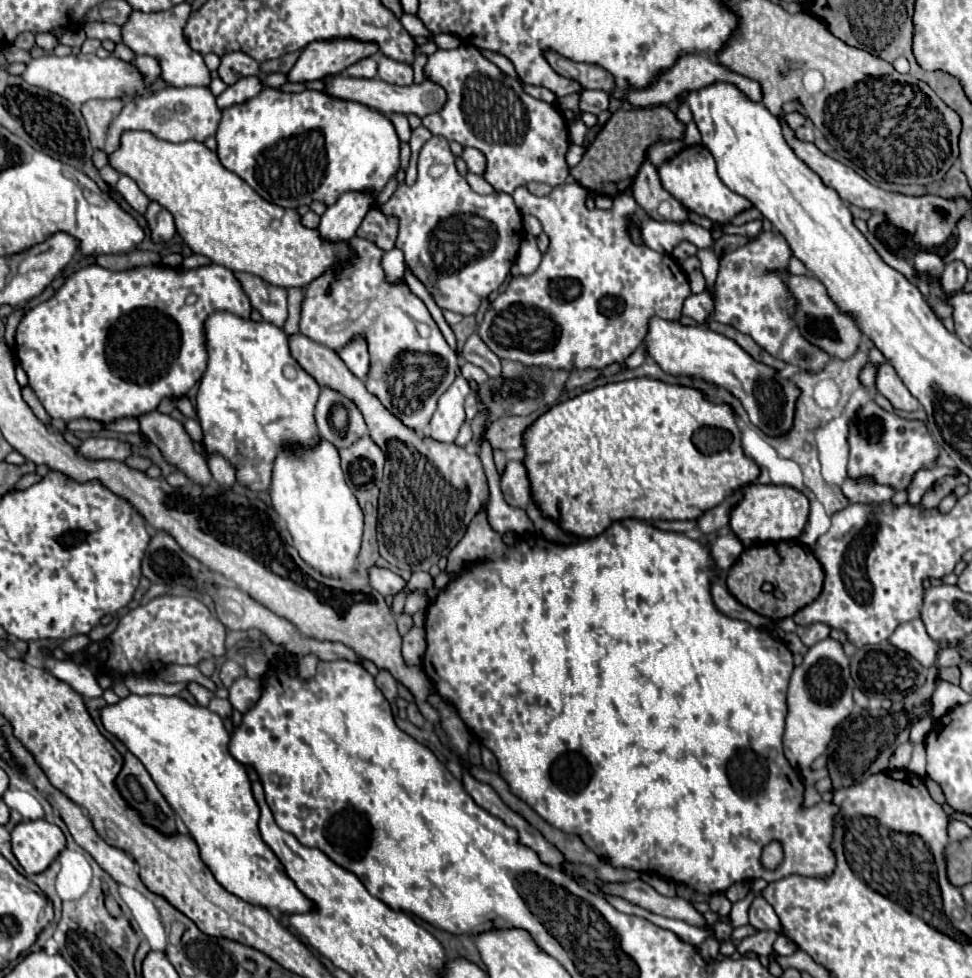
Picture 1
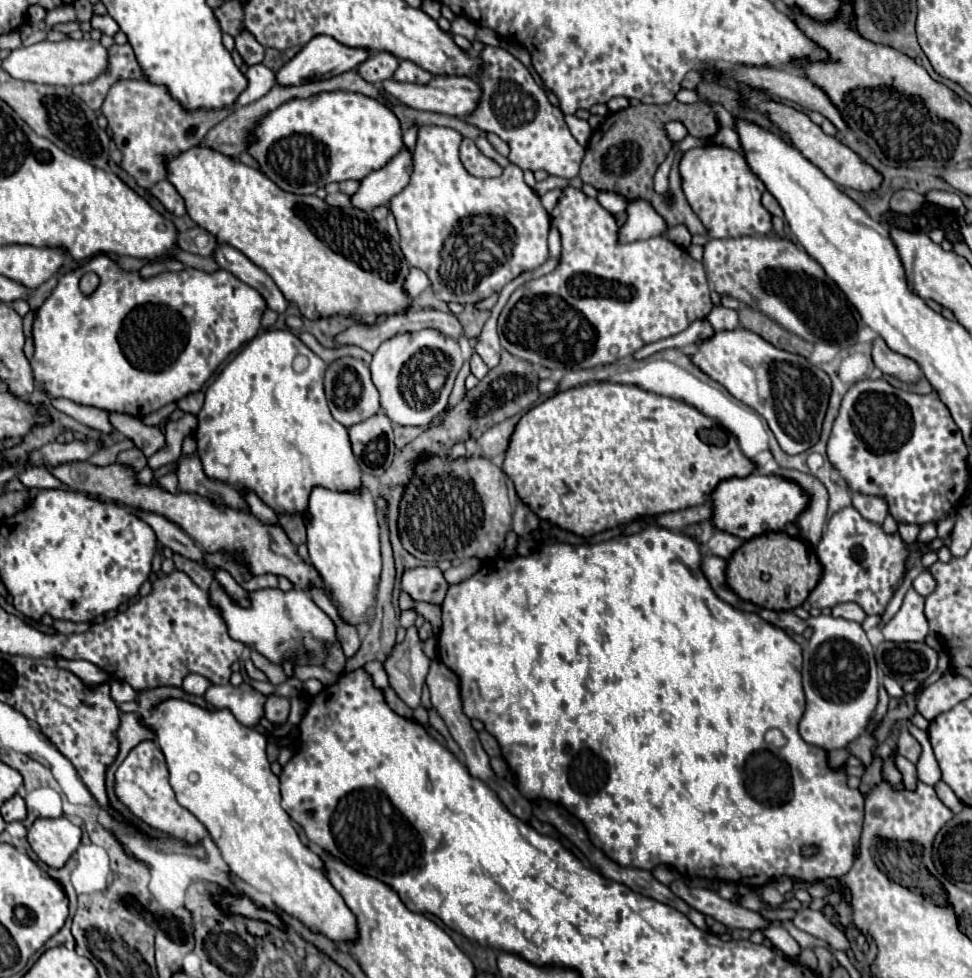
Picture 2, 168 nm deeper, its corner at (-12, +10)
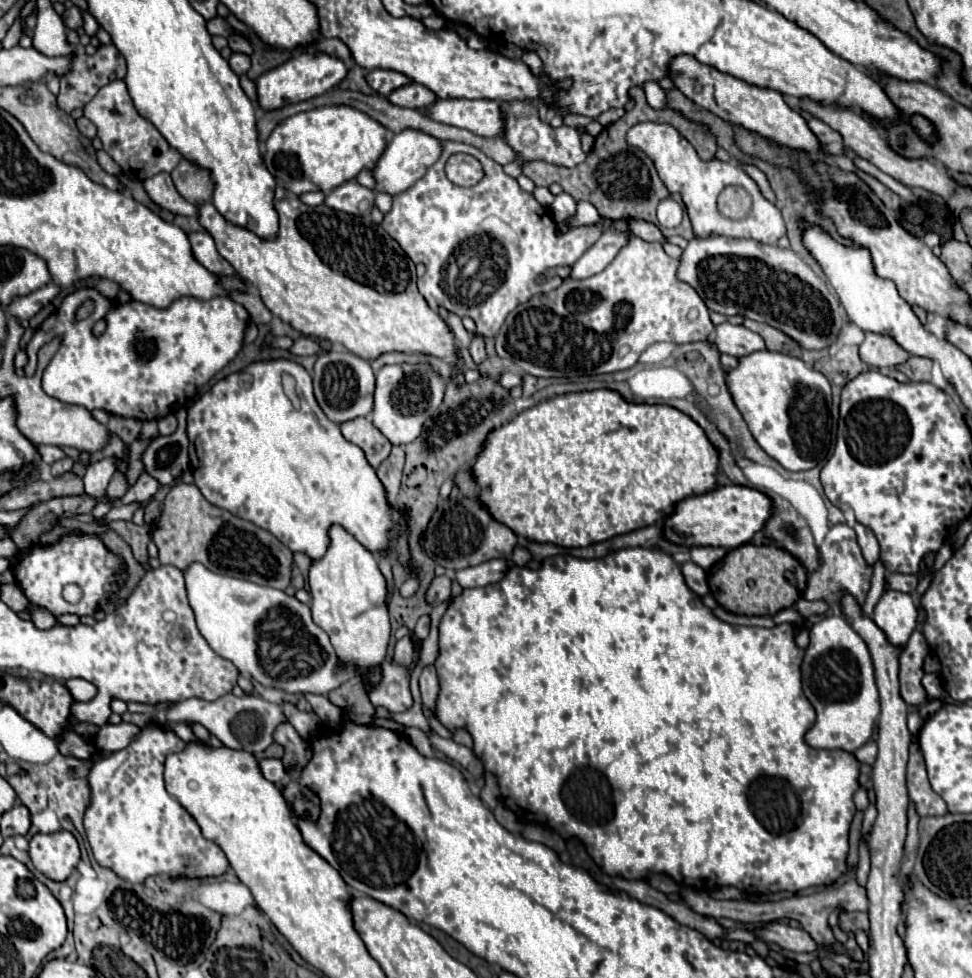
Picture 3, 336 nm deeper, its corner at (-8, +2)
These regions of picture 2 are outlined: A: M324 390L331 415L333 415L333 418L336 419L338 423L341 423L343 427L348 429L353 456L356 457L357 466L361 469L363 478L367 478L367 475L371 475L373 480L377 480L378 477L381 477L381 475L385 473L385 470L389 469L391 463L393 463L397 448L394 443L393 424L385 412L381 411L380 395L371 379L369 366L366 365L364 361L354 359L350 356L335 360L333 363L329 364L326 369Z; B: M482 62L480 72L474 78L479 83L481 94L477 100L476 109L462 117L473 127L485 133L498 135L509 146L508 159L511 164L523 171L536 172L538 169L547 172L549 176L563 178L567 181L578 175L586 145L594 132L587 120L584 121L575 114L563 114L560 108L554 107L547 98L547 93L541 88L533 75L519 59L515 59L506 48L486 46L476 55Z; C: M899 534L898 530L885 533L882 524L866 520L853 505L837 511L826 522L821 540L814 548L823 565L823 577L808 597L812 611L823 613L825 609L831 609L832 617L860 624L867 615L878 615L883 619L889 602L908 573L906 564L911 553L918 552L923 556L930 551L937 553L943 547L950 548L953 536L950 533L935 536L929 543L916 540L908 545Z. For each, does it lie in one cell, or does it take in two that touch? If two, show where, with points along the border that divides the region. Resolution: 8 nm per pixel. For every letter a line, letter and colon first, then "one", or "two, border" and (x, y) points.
A: two, border (380, 411), (353, 424), (348, 429)
B: two, border (564, 114), (564, 120), (570, 133), (585, 148)
C: two, border (830, 608), (835, 604), (849, 601), (855, 602), (867, 614)

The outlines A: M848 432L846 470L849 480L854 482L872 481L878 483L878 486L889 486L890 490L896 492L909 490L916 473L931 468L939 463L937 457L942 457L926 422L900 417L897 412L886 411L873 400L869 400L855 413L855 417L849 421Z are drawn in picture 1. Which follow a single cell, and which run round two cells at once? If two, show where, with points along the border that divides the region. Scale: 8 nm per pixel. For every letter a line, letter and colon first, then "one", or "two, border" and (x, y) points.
A: one

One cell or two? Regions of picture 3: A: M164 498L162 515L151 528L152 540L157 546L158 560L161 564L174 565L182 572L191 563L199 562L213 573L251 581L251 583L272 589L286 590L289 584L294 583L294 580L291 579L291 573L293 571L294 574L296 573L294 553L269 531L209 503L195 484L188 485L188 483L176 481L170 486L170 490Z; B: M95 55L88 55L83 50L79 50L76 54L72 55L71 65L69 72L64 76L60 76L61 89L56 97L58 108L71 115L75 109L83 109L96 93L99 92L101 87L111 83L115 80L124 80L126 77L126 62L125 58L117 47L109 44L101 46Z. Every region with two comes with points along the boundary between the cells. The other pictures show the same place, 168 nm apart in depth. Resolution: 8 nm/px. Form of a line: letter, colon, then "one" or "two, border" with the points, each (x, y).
A: one
B: one

